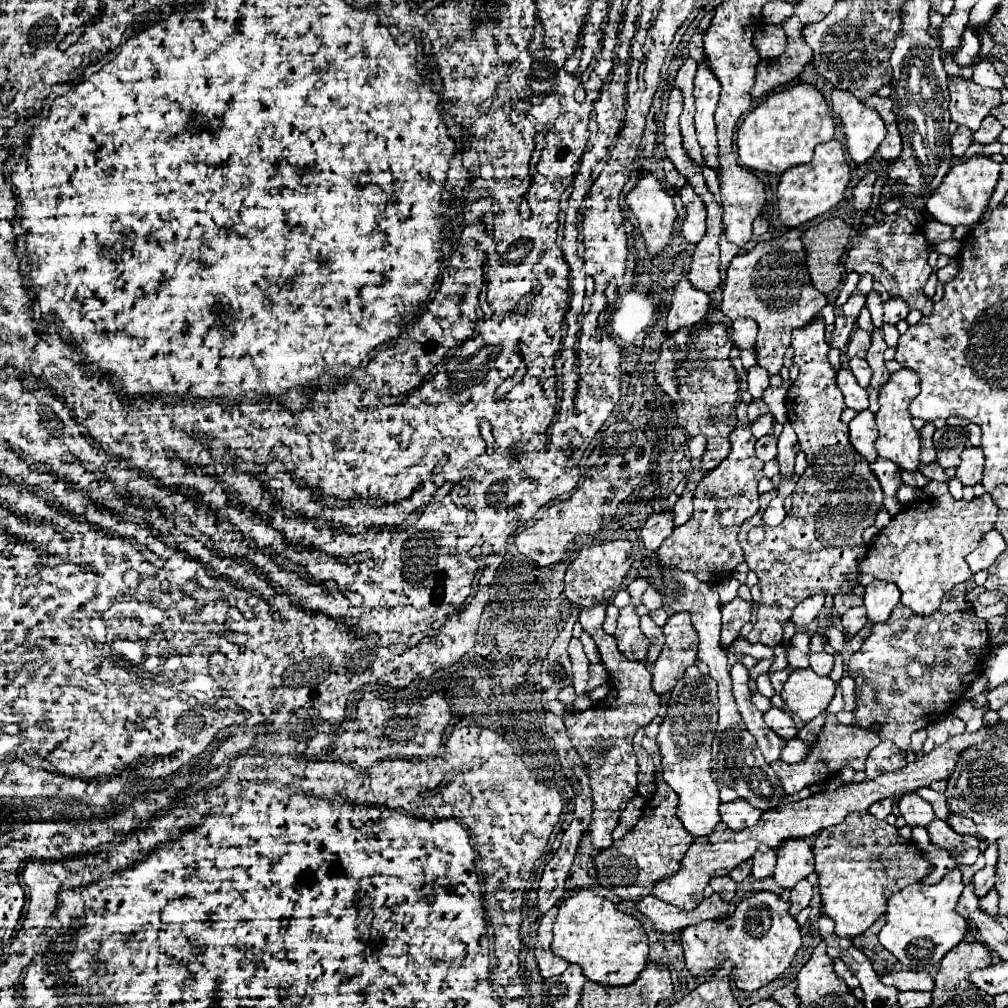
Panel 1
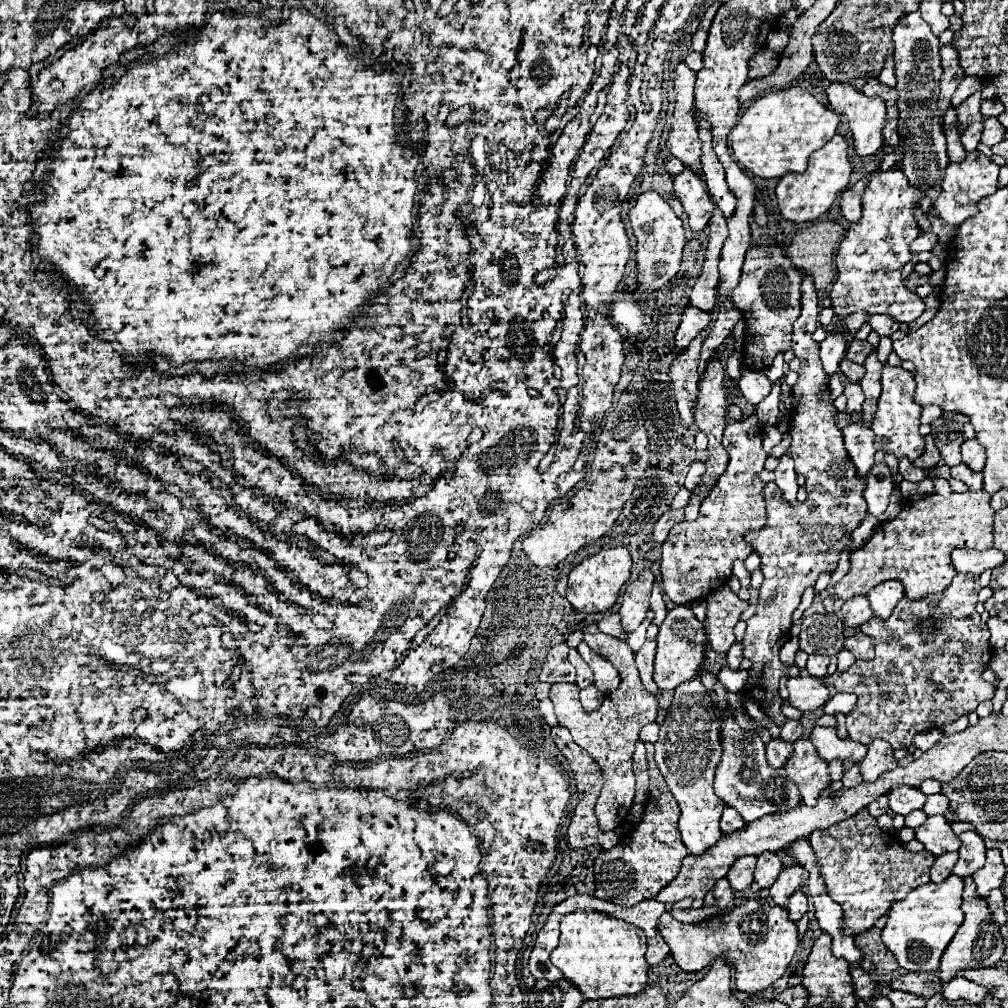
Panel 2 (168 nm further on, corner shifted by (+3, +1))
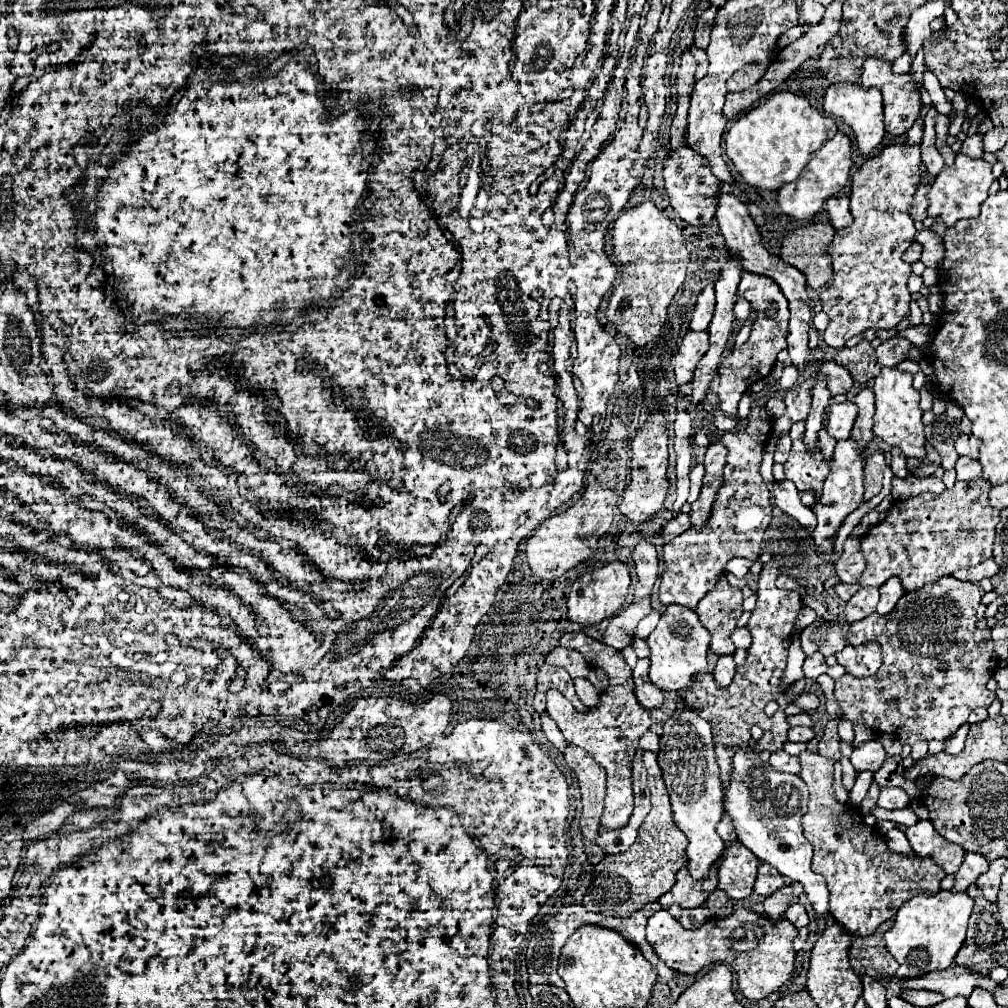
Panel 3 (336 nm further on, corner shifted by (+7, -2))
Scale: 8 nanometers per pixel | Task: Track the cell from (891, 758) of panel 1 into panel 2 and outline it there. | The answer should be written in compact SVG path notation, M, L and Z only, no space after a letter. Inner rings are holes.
M876 738L868 746L868 754L866 754L866 758L858 766L860 766L862 778L866 782L874 782L882 772L888 772L888 770L896 768L898 766L898 760L894 756L892 746L886 740Z

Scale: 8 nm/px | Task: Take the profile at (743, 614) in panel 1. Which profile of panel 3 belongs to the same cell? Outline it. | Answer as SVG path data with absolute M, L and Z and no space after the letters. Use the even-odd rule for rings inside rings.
M720 575L714 589L708 591L708 595L704 595L696 607L700 623L712 635L710 649L716 655L728 655L736 651L730 633L736 629L736 621L742 615L742 601L742 591L738 587L730 587L726 575Z

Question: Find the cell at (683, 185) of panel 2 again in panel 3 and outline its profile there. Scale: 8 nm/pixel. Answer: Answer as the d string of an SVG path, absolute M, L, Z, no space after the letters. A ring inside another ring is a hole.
M680 147L678 151L670 151L664 159L664 189L670 197L670 205L690 225L706 225L716 211L716 199L720 195L720 187L724 181L714 177L708 159L692 151L690 147Z

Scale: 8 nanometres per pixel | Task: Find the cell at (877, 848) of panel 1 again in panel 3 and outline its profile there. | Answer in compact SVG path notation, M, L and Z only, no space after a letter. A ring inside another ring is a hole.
M800 753L800 777L810 789L808 813L804 815L804 837L814 847L812 871L826 877L830 891L830 913L850 935L872 935L884 921L894 919L902 903L918 893L936 895L946 871L928 857L904 855L890 851L886 837L868 827L862 815L850 805L840 805L834 799L834 759L820 753Z

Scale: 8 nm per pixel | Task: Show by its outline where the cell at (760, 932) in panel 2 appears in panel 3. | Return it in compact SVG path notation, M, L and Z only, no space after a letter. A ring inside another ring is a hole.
M736 909L730 917L724 919L708 919L700 929L696 931L688 931L684 929L668 911L658 911L656 915L652 915L648 919L648 927L646 927L646 939L652 945L652 949L656 951L656 955L674 971L678 973L686 973L686 975L694 975L704 967L712 967L712 965L728 965L732 969L732 973L736 973L738 977L738 987L742 991L744 997L748 999L764 999L770 993L774 993L776 989L780 989L794 971L794 957L796 951L792 947L794 937L798 935L798 929L788 923L786 919L780 919L778 925L772 925L764 919L764 915L756 915L748 909Z

